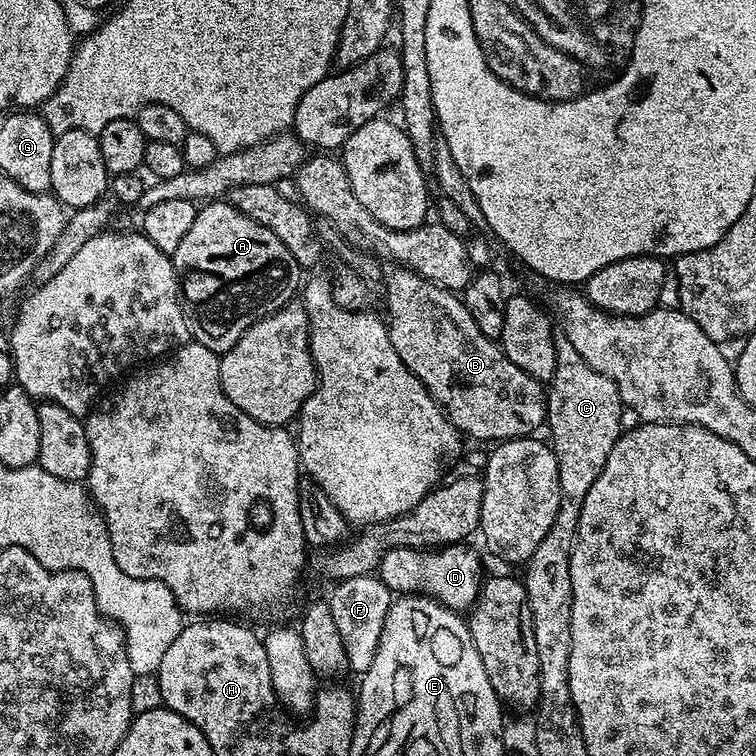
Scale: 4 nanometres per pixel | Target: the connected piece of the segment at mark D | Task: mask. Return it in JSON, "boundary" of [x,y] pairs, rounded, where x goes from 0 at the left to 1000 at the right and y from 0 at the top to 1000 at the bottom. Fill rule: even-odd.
{"boundary":[[[618,718],[594,720],[575,728],[521,725],[503,737],[500,761],[520,786],[570,788],[598,810],[618,811],[635,783],[635,741]]]}

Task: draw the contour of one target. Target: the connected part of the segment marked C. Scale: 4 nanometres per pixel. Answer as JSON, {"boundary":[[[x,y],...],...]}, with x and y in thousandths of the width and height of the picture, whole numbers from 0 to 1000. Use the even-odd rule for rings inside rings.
{"boundary":[[[745,442],[733,443],[735,459],[735,478],[733,479],[733,495],[722,513],[722,571],[726,571],[730,599],[738,611],[738,648],[741,663],[738,664],[738,680],[733,680],[733,696],[722,701],[722,712],[712,717],[712,728],[704,734],[709,739],[709,751],[743,751],[743,759],[754,754],[754,738],[757,724],[762,716],[765,701],[765,685],[770,680],[770,664],[775,664],[775,653],[780,653],[780,643],[791,638],[791,627],[796,627],[796,616],[802,616],[802,606],[807,606],[807,595],[820,583],[823,565],[820,560],[828,552],[828,541],[820,522],[817,511],[802,495],[786,489],[759,458],[754,458],[754,447]]]}

